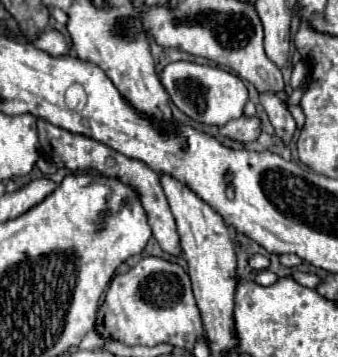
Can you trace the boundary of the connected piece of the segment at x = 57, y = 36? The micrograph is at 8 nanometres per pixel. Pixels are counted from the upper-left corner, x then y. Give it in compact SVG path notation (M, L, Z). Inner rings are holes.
M46 30L40 34L40 38L34 42L34 46L38 46L40 50L46 50L52 56L62 56L68 52L64 36L56 30Z

